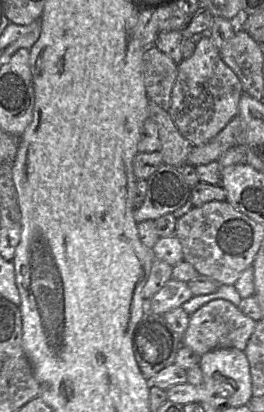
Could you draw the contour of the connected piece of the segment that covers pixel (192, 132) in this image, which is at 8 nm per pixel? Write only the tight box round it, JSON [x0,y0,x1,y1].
[168,37,243,146]

